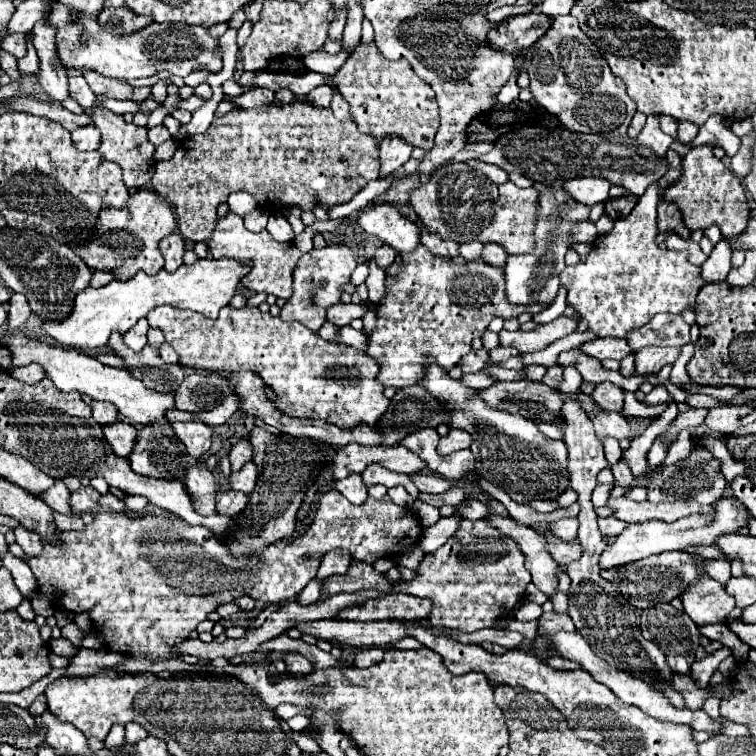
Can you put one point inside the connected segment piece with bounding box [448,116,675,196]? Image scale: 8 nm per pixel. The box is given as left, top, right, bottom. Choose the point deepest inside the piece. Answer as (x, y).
(547, 156)

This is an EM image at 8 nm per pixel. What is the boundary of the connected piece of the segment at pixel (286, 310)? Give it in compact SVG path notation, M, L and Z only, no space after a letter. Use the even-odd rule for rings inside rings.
M344 244L326 246L322 250L310 250L308 254L302 254L298 260L298 266L294 270L294 294L292 298L282 306L280 318L282 320L296 320L308 326L310 330L320 328L326 322L326 310L340 302L340 286L348 284L350 274L356 268L356 258L352 256L352 250Z

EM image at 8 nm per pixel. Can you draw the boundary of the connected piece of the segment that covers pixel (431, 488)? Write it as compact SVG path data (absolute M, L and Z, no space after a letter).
M416 474L410 478L416 484L416 488L426 494L440 494L450 488L450 482L444 480L442 476L436 476L436 474Z

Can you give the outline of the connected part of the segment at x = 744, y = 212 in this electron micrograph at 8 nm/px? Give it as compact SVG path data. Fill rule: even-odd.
M712 144L690 148L690 154L686 154L682 160L680 180L672 184L664 196L666 200L672 200L680 208L684 224L690 230L708 228L712 224L718 224L726 238L738 236L746 228L748 218L750 218L746 192L740 180L724 166L722 160L714 156L712 150L714 150Z

